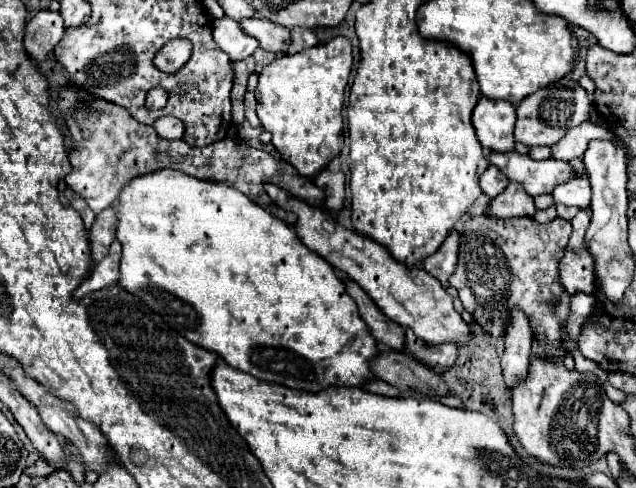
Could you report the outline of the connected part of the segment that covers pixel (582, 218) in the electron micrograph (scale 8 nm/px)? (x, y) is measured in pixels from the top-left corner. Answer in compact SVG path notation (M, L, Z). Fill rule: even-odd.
M580 208L572 218L572 236L564 254L562 284L566 284L568 294L586 292L592 294L592 262L584 250L584 232L590 224L590 212Z

